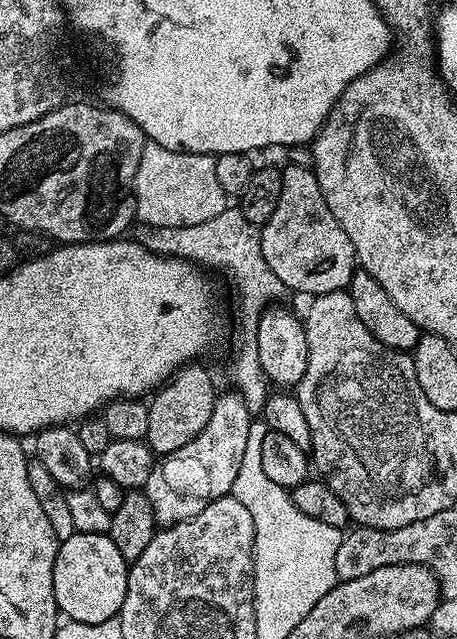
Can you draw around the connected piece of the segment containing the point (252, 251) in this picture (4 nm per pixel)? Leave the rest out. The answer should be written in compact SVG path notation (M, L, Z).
M227 207L224 212L218 213L203 224L150 226L147 223L140 223L133 228L132 237L142 247L158 255L184 259L203 268L222 269L230 279L236 295L234 321L237 327L232 337L235 390L241 395L250 413L259 414L270 394L270 382L260 364L260 349L257 344L259 317L268 304L283 300L280 298L288 293L288 288L276 273L272 272L268 261L264 259L259 228L244 217L241 208Z

